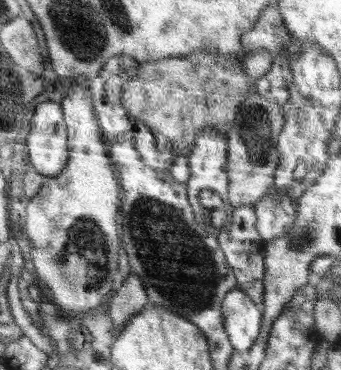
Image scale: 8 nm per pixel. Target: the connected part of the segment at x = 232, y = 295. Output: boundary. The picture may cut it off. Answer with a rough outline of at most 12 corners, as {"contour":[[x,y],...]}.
{"contour":[[234,289],[221,312],[230,343],[245,354],[261,328],[261,305]]}

